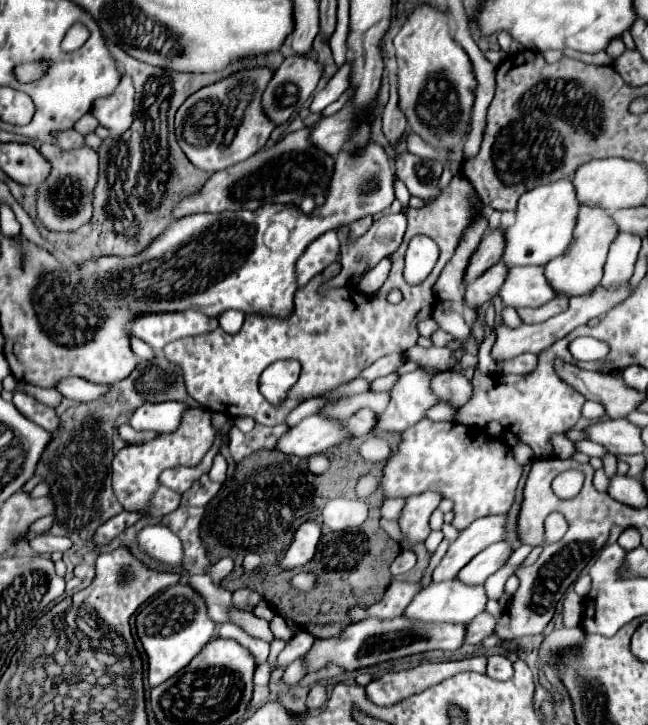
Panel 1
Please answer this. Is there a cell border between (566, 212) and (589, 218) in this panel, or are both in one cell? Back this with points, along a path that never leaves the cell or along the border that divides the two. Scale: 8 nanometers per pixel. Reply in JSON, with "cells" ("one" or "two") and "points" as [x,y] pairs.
{"cells":"two","points":[[544,267],[552,259],[563,255],[569,249],[573,239],[577,214],[579,214],[579,206]]}

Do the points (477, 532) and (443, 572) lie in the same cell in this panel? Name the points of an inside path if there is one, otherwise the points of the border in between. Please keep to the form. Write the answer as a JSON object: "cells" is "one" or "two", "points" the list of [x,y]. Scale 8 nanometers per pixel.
{"cells":"one","points":[[460,552]]}

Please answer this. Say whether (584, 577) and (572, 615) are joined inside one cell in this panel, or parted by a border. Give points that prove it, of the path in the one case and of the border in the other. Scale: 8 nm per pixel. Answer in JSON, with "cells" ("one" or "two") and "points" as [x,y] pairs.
{"cells":"two","points":[[576,593],[580,595],[580,597],[583,597],[584,599]]}

